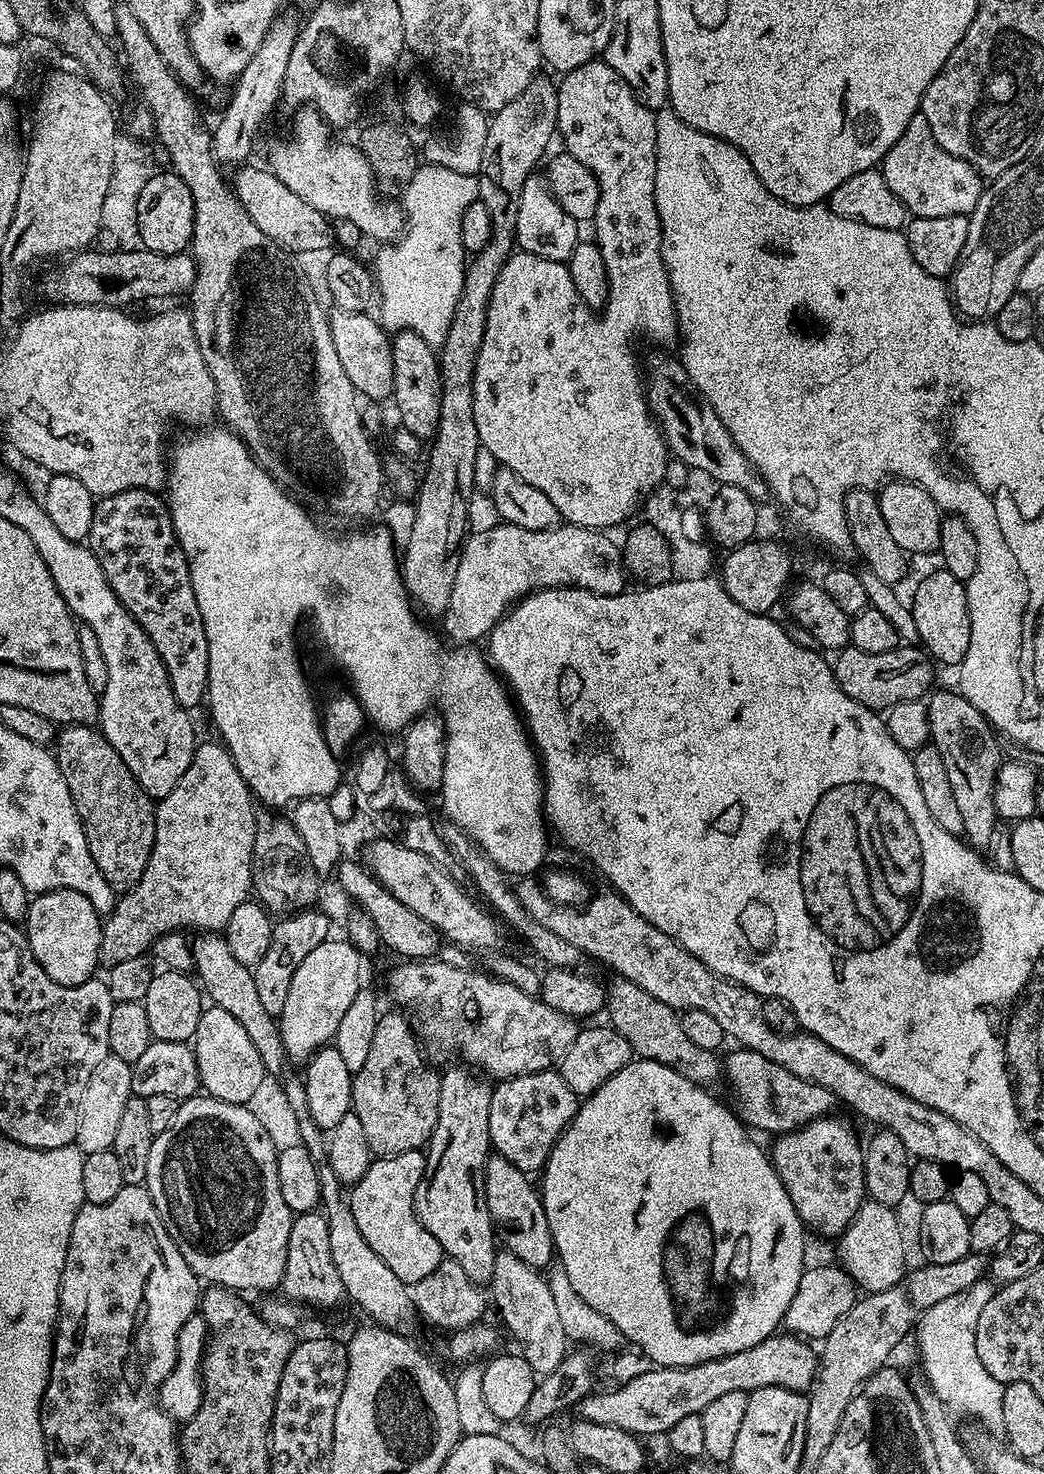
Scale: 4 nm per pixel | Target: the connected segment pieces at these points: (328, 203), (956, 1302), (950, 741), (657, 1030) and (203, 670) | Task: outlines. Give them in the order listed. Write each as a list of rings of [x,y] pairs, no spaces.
[[[304,106],[292,120],[292,140],[276,144],[268,152],[267,167],[298,194],[302,202],[314,206],[329,221],[349,220],[358,226],[361,237],[379,242],[399,240],[404,233],[404,209],[395,199],[385,198],[378,191],[366,154],[355,143],[335,144],[333,129],[327,120],[311,106]]]
[[[985,1278],[975,1288],[967,1288],[923,1311],[920,1323],[915,1327],[914,1337],[920,1343],[920,1360],[924,1363],[923,1379],[938,1394],[940,1401],[952,1414],[965,1412],[981,1420],[988,1428],[999,1429],[1002,1425],[1002,1394],[1004,1384],[978,1358],[976,1349],[976,1319],[982,1306],[990,1302],[994,1284]]]
[[[959,691],[935,692],[926,700],[930,743],[938,750],[938,754],[942,754],[942,763],[946,766],[958,811],[962,813],[963,839],[971,847],[984,850],[991,840],[993,843],[998,832],[995,782],[1002,763],[1001,741],[986,717],[970,706],[970,702],[966,702]]]
[[[612,978],[606,984],[607,1023],[626,1042],[630,1042],[633,1053],[641,1060],[662,1062],[662,1066],[670,1066],[670,1070],[678,1070],[682,1078],[690,1078],[690,1082],[701,1086],[712,1086],[716,1079],[721,1079],[722,1062],[716,1058],[717,1053],[710,1048],[698,1046],[686,1035],[682,1026],[679,1011],[666,1002],[658,1002],[654,994],[646,994],[642,986],[634,986],[634,982]]]
[[[145,488],[101,496],[96,500],[86,543],[98,558],[98,566],[102,566],[106,582],[110,582],[110,590],[118,594],[118,602],[130,610],[134,622],[138,622],[138,626],[146,630],[146,638],[154,642],[154,650],[158,650],[158,658],[162,658],[162,666],[166,666],[174,698],[178,698],[181,706],[189,710],[195,710],[200,703],[203,705],[208,694],[206,626],[202,626],[202,614],[198,614],[198,598],[194,598],[190,570],[176,540],[167,503],[157,493],[148,492]]]

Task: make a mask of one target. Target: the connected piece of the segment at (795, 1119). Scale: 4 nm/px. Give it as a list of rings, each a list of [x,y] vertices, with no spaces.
[[[737,1047],[735,1051],[729,1054],[728,1062],[726,1058],[726,1080],[728,1076],[732,1096],[736,1099],[734,1111],[749,1129],[761,1128],[764,1132],[772,1132],[771,1134],[793,1132],[795,1128],[800,1128],[811,1120],[819,1120],[833,1111],[831,1108],[834,1097],[830,1090],[826,1090],[826,1086],[818,1086],[814,1082],[798,1078],[798,1074],[790,1074],[786,1066],[778,1066],[778,1062],[770,1062],[770,1058],[762,1058],[762,1054],[749,1048]]]

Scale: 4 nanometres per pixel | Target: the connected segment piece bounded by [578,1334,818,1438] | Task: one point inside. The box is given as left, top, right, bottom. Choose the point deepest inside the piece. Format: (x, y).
(653, 1402)

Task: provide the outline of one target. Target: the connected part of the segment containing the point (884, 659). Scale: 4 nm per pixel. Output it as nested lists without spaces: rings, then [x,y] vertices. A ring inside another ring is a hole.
[[[851,646],[841,648],[834,656],[838,686],[846,694],[850,694],[854,702],[873,710],[887,710],[898,702],[924,700],[933,687],[931,684],[934,664],[923,647],[915,647],[901,646],[886,650],[886,654],[866,654]]]

